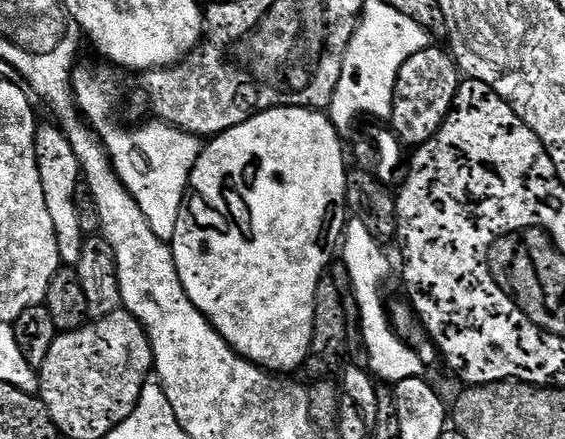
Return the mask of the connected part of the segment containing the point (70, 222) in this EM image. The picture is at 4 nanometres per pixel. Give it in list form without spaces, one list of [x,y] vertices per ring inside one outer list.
[[[39,125],[34,131],[36,148],[36,168],[40,168],[40,184],[44,184],[44,201],[48,203],[48,212],[52,215],[52,228],[56,228],[56,248],[60,248],[62,266],[77,267],[84,241],[84,232],[80,228],[78,215],[78,197],[82,166],[72,152],[72,144],[57,125]]]

